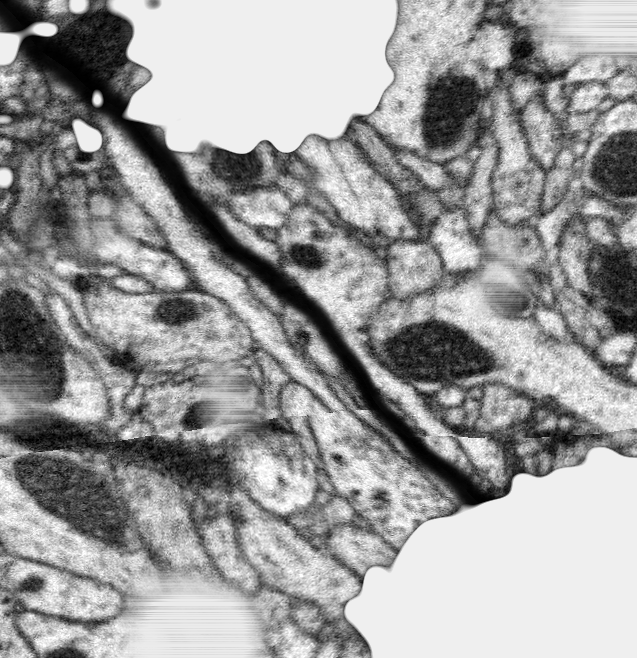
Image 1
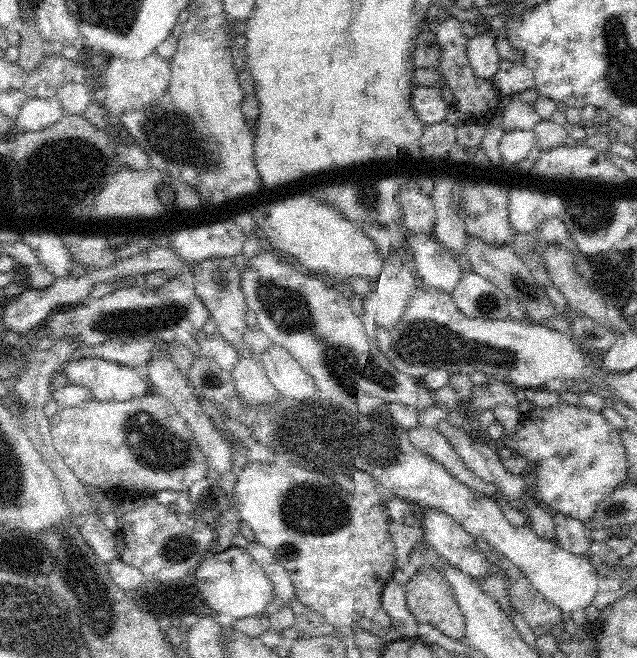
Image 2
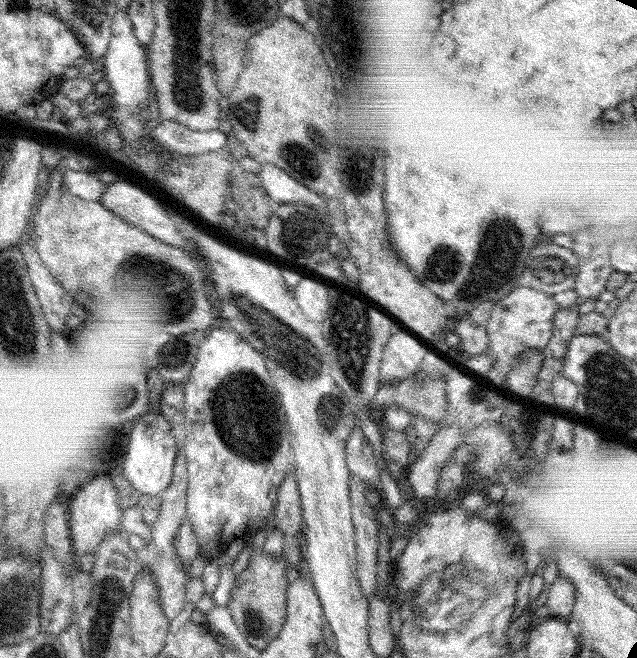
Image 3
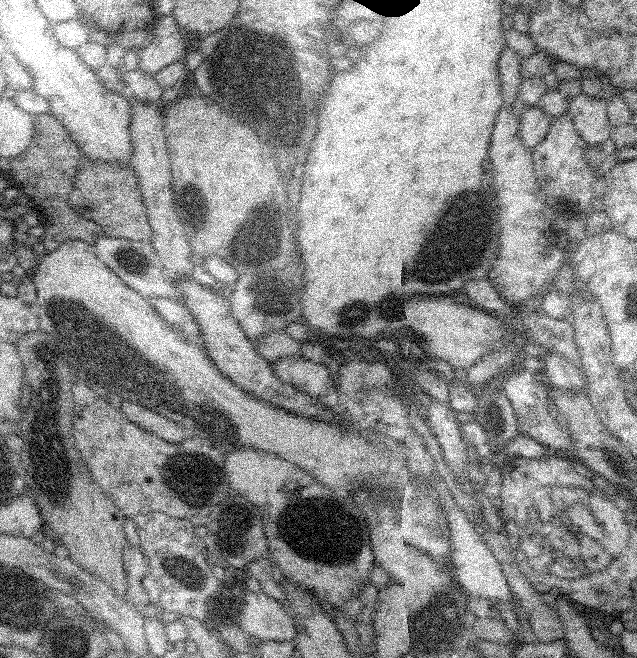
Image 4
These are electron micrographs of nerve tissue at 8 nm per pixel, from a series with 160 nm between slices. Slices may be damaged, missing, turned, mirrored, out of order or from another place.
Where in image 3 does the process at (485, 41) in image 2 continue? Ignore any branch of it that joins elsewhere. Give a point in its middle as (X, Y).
(593, 247)

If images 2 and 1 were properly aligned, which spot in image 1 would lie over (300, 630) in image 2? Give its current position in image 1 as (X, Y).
(356, 530)

